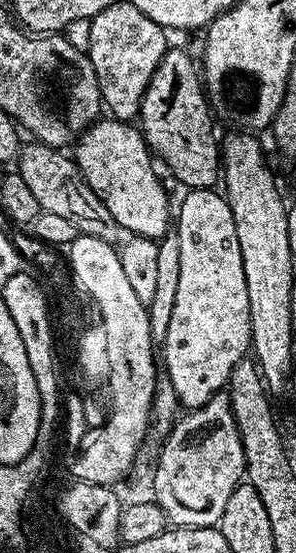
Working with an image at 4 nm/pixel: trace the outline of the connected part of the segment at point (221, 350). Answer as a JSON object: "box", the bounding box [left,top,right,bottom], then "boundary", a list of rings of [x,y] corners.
{"box":[163,188,253,410],"boundary":[[[190,188],[184,193],[181,209],[175,212],[175,235],[179,238],[179,287],[175,293],[175,310],[171,310],[171,323],[167,326],[167,338],[163,342],[163,370],[169,374],[167,383],[175,390],[177,403],[182,409],[196,410],[218,395],[228,385],[231,370],[240,360],[250,355],[253,339],[251,338],[251,310],[247,306],[247,278],[243,278],[243,254],[239,254],[239,238],[235,235],[235,218],[231,218],[231,206],[225,201],[220,191],[212,188]]]}

